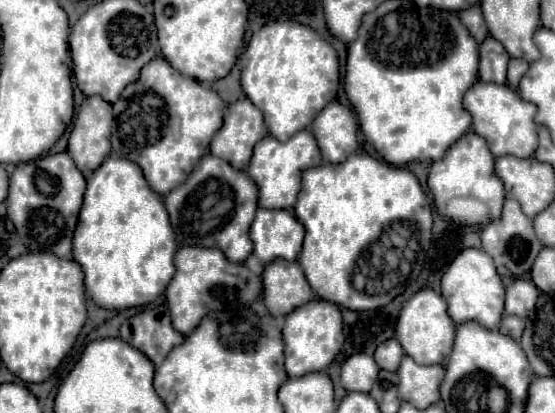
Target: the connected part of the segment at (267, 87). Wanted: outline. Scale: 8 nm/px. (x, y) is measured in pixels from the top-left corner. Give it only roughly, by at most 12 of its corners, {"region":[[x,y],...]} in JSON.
{"region":[[273,21],[239,61],[241,87],[279,141],[337,95],[337,51]]}

